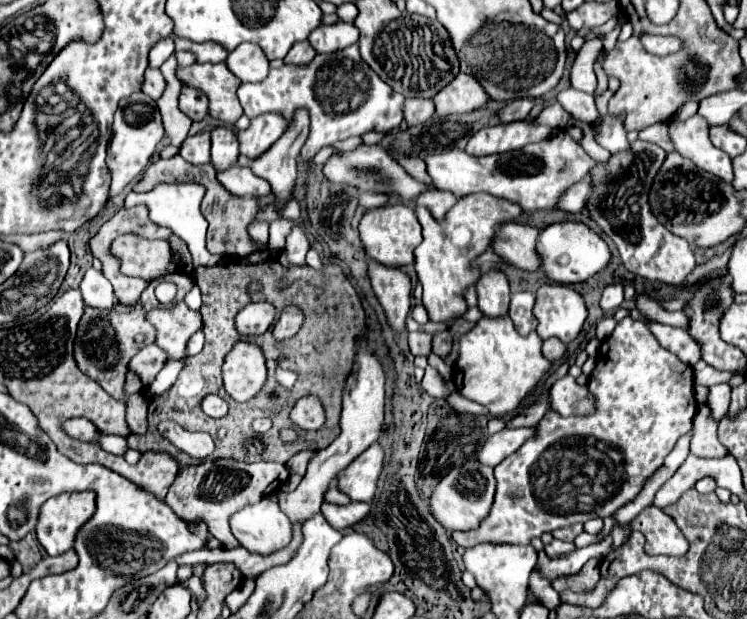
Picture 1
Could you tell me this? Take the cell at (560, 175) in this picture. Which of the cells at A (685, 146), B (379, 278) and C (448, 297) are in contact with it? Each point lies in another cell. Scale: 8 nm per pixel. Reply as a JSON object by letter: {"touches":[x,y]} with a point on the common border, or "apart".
{"A":"apart","B":"apart","C":{"touches":[495,196]}}

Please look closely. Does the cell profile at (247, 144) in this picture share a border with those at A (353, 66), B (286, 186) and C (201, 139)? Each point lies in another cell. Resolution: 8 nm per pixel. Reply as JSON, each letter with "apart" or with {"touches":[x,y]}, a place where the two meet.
{"A":{"touches":[270,112]},"B":{"touches":[268,148]},"C":"apart"}

